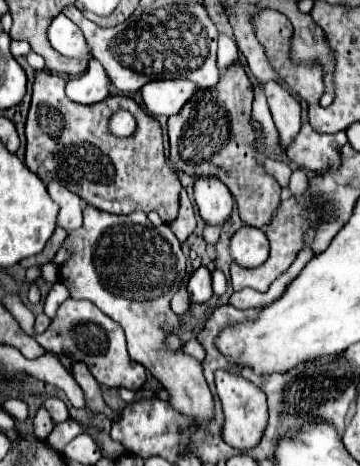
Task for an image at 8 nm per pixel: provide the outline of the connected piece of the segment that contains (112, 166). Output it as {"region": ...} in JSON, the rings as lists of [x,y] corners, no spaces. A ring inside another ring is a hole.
{"region":[[[38,71],[36,73],[36,83],[34,83],[34,95],[32,95],[32,105],[26,121],[26,167],[36,173],[44,183],[50,179],[58,179],[64,183],[72,193],[82,197],[84,203],[94,205],[100,211],[108,213],[134,213],[134,211],[156,211],[164,223],[172,223],[178,215],[178,191],[182,189],[176,171],[172,165],[166,161],[164,155],[164,143],[162,143],[162,127],[158,119],[148,115],[134,99],[124,97],[124,95],[110,95],[108,99],[94,103],[94,105],[80,105],[74,103],[66,97],[64,91],[66,81],[60,75],[50,75],[48,71]],[[126,109],[134,115],[136,119],[136,133],[130,137],[116,137],[108,131],[108,119],[120,111]]]}

